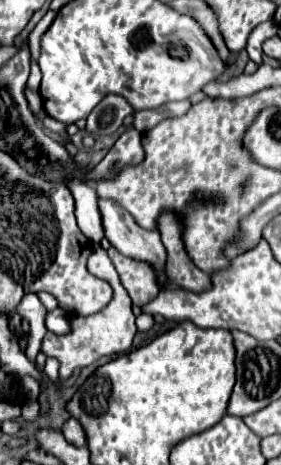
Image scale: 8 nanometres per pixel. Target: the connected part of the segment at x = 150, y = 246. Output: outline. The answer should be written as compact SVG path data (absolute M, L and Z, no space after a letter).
M100 199L100 213L102 213L102 223L104 223L104 233L106 233L106 239L126 257L130 259L136 259L136 261L142 261L142 263L148 263L150 267L154 267L156 271L156 281L160 285L160 289L170 289L172 283L166 275L166 259L168 259L168 253L162 245L162 239L160 239L160 233L158 231L146 231L142 227L138 227L138 223L134 221L134 217L128 215L126 209L122 209L118 203L114 201L106 201L106 199Z

